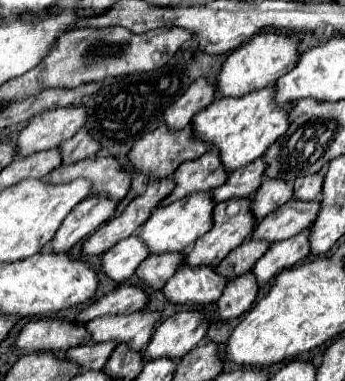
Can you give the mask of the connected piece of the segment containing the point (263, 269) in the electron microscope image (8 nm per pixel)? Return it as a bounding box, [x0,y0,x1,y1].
[253,230,309,284]

